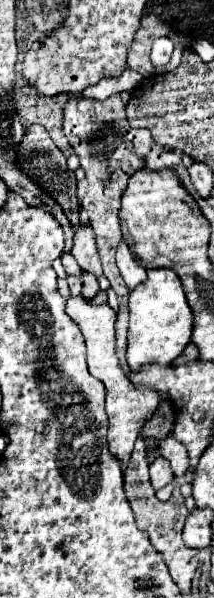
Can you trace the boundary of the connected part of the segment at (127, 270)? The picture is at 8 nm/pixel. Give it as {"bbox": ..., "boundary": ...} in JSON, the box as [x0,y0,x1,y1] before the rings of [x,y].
{"bbox":[116,242,146,290],"boundary":[[[120,242],[118,246],[118,252],[116,252],[116,262],[118,262],[118,268],[120,268],[120,274],[126,282],[126,286],[132,290],[134,286],[138,286],[140,282],[144,282],[146,278],[146,270],[134,260],[130,248],[126,242]]]}

